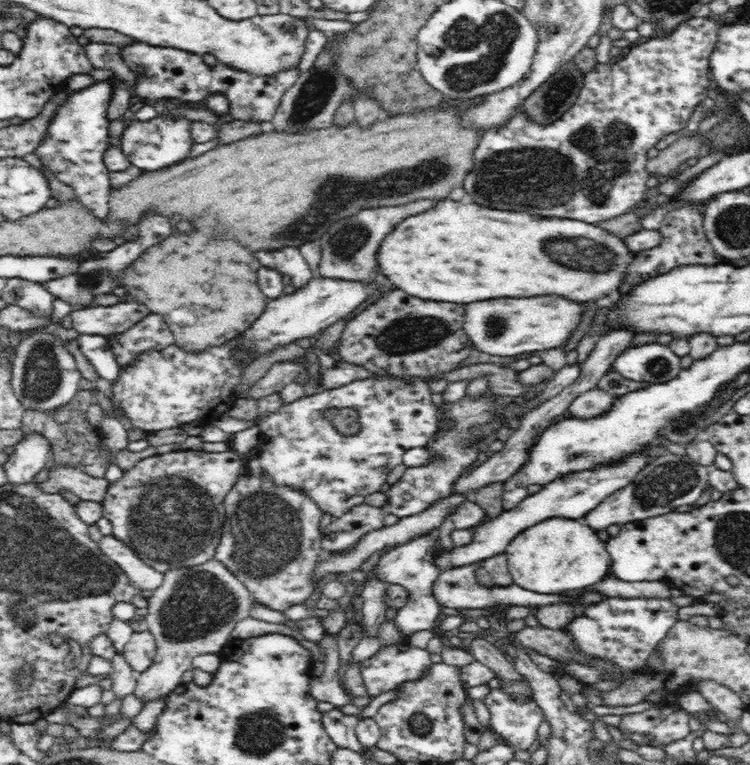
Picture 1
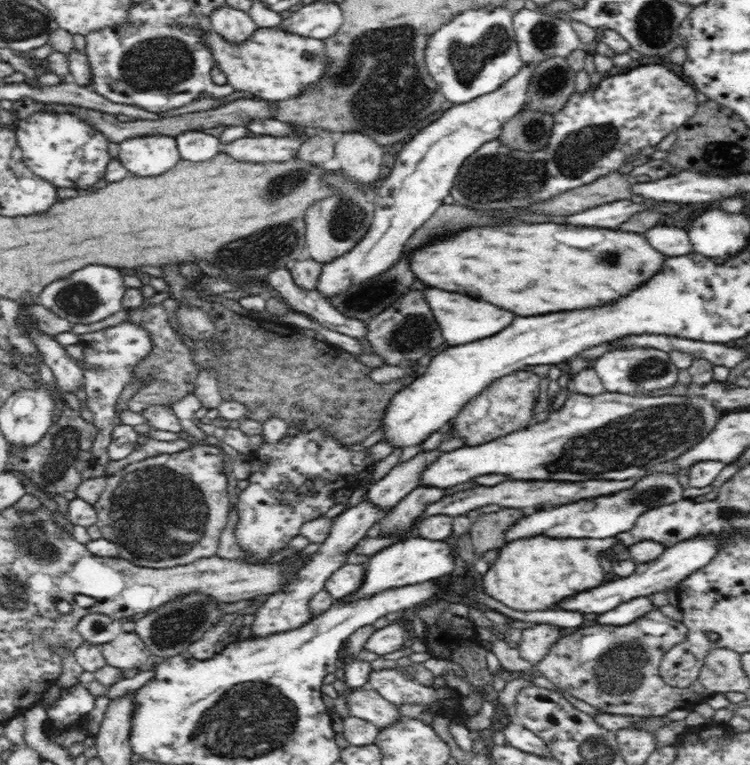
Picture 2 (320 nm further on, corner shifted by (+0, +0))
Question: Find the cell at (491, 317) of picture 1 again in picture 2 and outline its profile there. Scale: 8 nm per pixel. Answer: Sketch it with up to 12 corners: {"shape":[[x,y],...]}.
{"shape":[[464,294],[423,295],[448,346],[492,337],[512,312]]}

